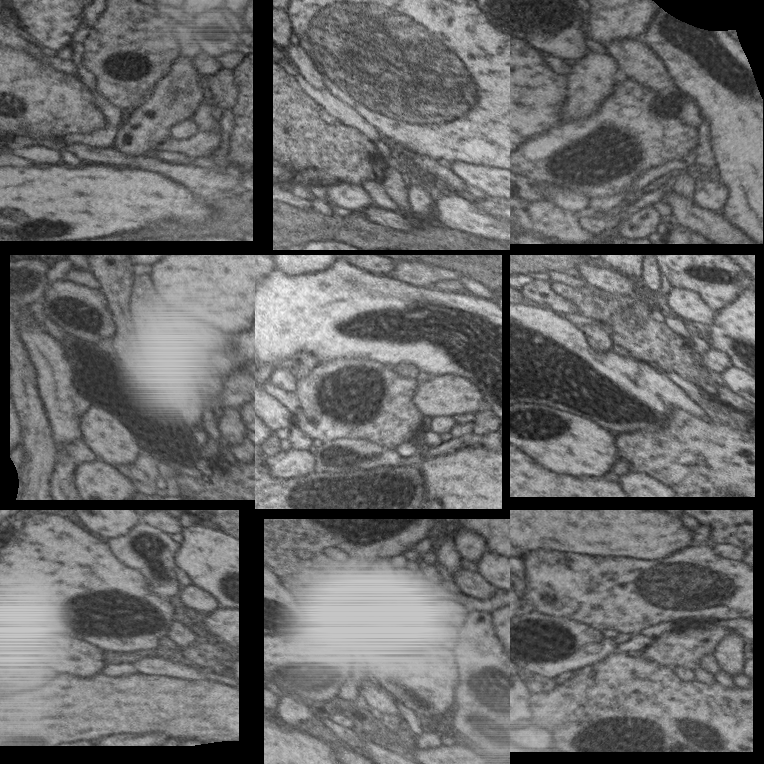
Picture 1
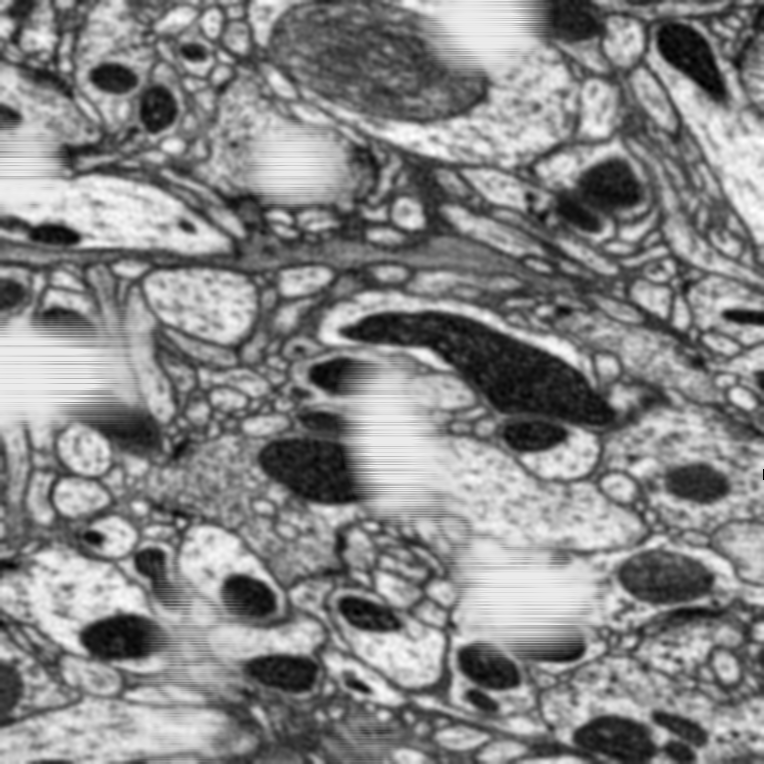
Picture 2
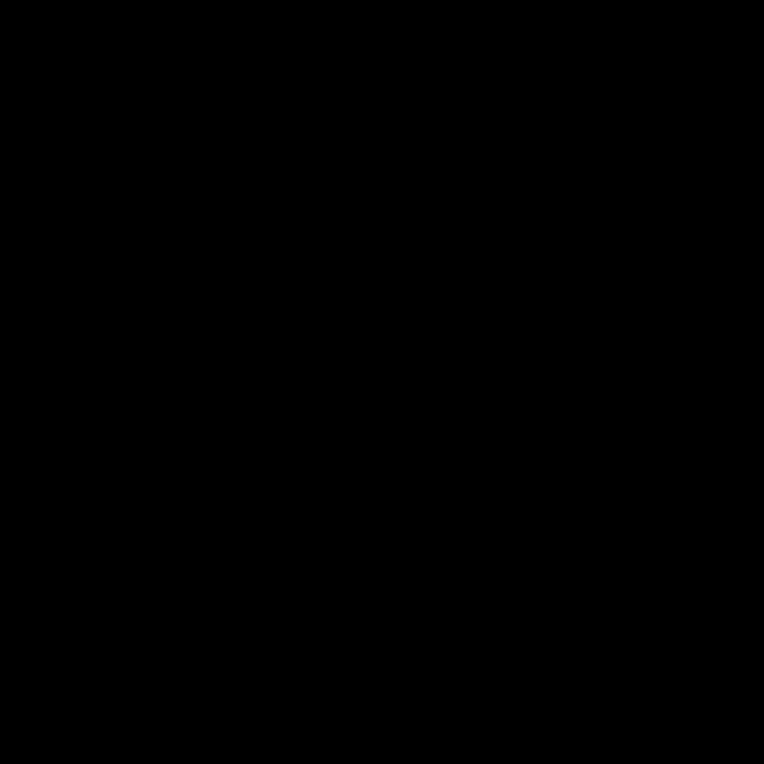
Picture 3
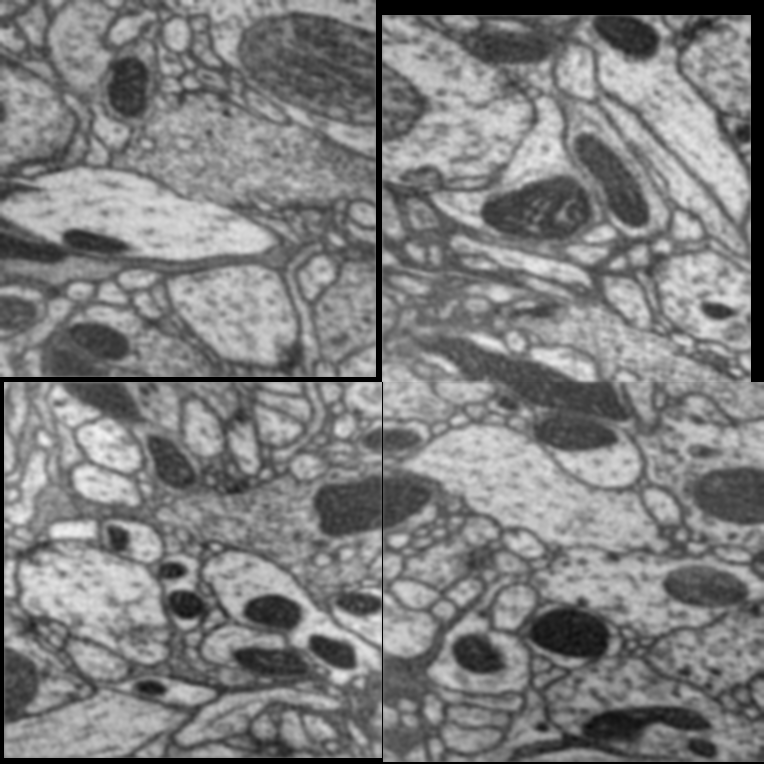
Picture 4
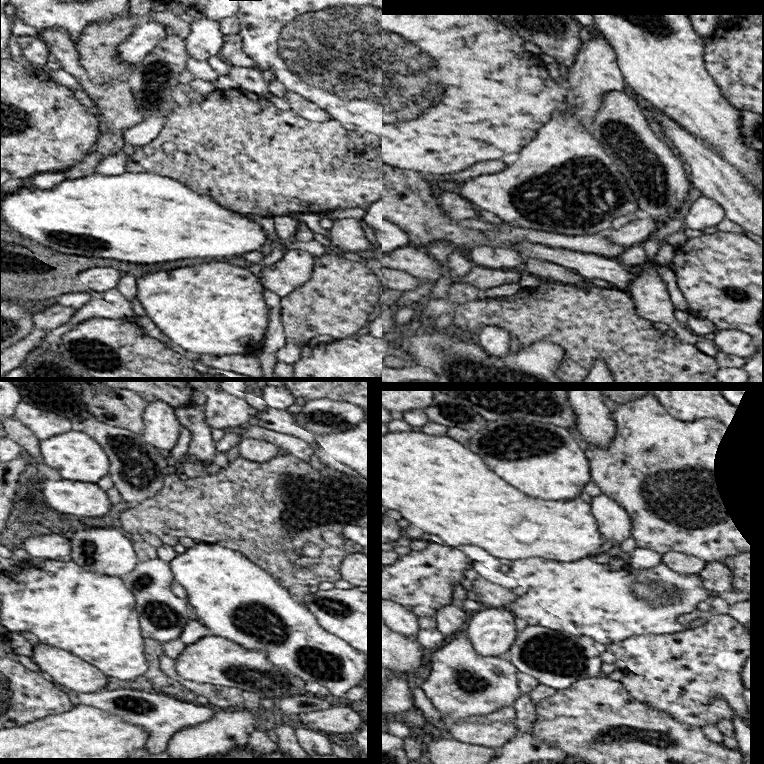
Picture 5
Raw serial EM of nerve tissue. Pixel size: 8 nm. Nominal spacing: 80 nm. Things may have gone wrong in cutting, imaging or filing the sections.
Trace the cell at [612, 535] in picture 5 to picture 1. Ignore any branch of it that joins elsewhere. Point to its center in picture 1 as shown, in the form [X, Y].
[643, 489]

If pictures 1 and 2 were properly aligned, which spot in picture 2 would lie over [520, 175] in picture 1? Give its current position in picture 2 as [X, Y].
[540, 190]

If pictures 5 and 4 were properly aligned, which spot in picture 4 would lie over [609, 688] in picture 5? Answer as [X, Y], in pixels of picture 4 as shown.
[627, 668]

